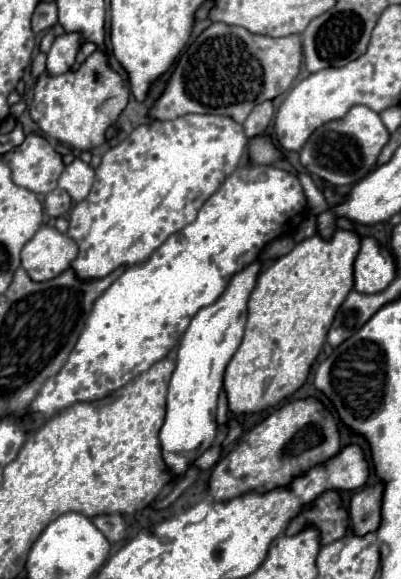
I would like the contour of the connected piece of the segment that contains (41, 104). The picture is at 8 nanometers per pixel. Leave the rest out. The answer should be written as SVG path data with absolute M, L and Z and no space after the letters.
M97 50L77 70L69 70L61 76L49 76L43 72L35 82L35 96L29 112L49 138L71 144L79 150L93 150L105 142L105 130L119 120L127 102L129 88L109 66L107 54Z

